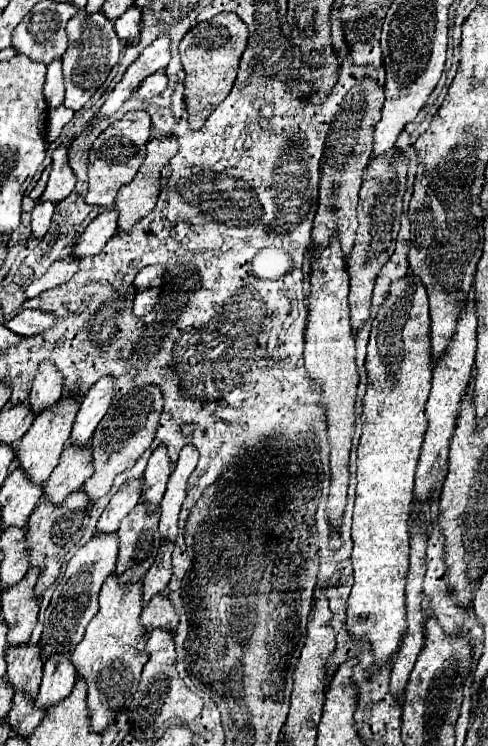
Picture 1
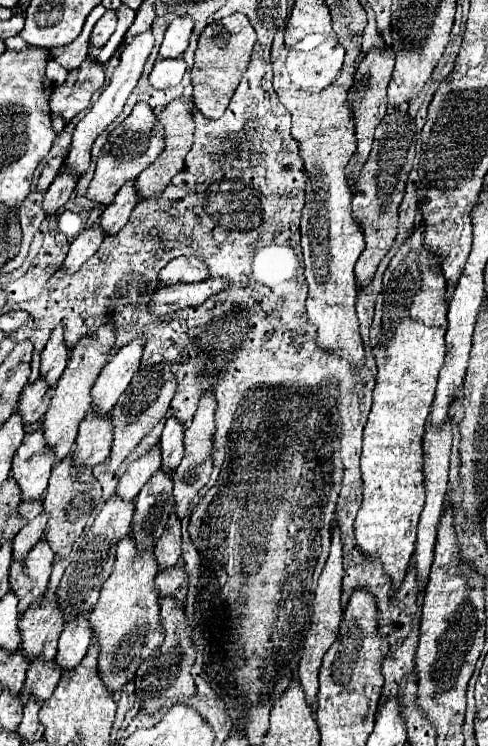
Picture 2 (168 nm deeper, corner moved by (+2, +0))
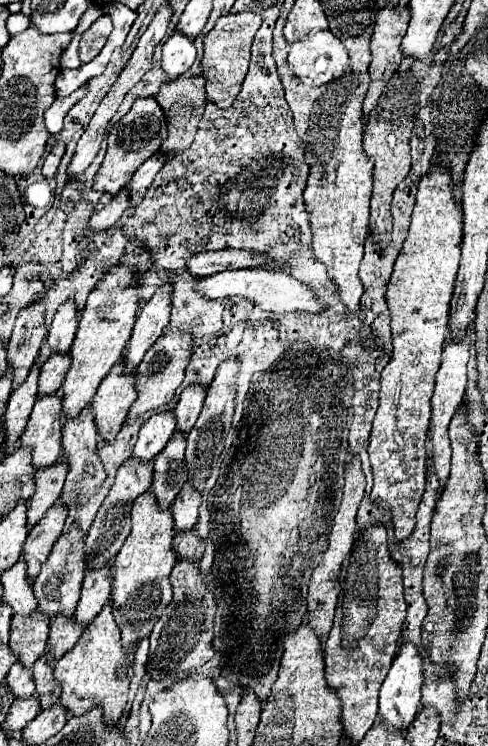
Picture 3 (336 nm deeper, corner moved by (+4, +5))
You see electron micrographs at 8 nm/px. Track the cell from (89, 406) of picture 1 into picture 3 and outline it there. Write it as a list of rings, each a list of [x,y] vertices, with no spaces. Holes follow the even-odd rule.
[[[162,285],[152,299],[142,307],[132,339],[128,341],[126,355],[126,371],[132,371],[140,365],[144,353],[150,349],[150,345],[162,335],[170,321],[170,309],[172,309],[172,285]]]

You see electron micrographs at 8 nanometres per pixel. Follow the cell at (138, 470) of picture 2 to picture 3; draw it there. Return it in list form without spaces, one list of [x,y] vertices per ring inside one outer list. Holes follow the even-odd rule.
[[[172,411],[152,415],[150,419],[146,419],[142,423],[132,455],[152,461],[152,457],[156,457],[156,453],[160,453],[160,449],[164,449],[164,445],[172,437],[174,429],[176,429],[176,417]]]

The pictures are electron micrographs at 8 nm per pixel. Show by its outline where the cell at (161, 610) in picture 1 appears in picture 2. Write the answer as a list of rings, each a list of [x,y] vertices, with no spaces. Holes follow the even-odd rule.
[[[172,566],[168,570],[162,570],[158,576],[156,576],[156,590],[158,590],[158,600],[162,602],[166,596],[174,598],[178,602],[178,606],[184,604],[186,600],[186,574],[180,566]]]

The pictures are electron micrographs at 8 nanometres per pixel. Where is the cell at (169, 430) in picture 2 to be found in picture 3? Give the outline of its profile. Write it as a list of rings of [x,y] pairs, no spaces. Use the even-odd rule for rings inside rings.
[[[190,385],[182,391],[180,401],[174,407],[174,415],[176,415],[176,429],[186,433],[192,429],[192,425],[196,423],[202,405],[206,399],[206,385]]]

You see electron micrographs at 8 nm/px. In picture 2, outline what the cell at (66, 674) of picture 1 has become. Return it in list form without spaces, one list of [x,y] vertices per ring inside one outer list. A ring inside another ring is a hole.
[[[88,616],[74,618],[74,622],[68,622],[64,626],[64,632],[58,640],[58,652],[54,656],[54,662],[62,672],[74,670],[78,662],[88,652],[88,646],[92,642],[92,632],[88,626]]]

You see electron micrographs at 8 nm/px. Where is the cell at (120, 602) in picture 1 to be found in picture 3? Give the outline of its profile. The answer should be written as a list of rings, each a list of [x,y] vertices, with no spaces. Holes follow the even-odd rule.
[[[152,489],[144,491],[132,509],[132,533],[116,555],[112,567],[112,607],[116,623],[122,631],[122,645],[130,649],[134,643],[148,637],[154,629],[154,623],[160,619],[164,607],[172,599],[170,571],[176,563],[176,551],[172,545],[174,539],[174,517],[170,509],[160,509]]]

